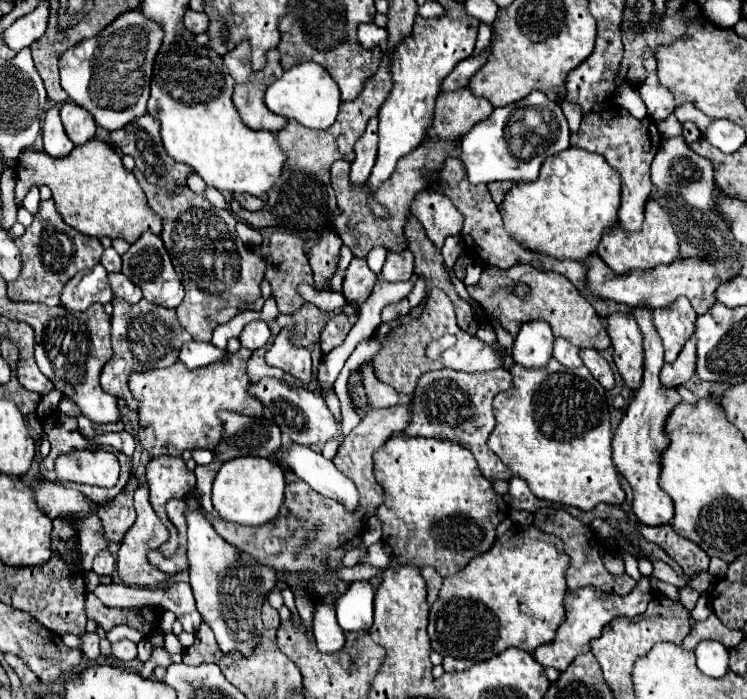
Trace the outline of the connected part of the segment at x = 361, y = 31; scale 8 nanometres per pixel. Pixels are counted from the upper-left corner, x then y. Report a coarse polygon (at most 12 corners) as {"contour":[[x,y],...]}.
{"contour":[[358,26],[358,40],[366,50],[388,38],[386,28]]}

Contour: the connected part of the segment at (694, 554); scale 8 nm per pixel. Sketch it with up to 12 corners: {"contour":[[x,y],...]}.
{"contour":[[670,524],[640,526],[694,578],[708,570],[708,554],[678,536]]}

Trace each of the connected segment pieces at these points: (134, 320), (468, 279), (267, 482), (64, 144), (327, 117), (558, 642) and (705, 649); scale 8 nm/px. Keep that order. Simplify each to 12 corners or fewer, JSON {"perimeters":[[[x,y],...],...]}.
{"perimeters":[[[112,300],[100,384],[136,410],[128,376],[166,368],[192,336],[176,310]],[[471,263],[466,267],[465,286],[478,282],[482,263]],[[270,458],[224,462],[212,504],[228,522],[278,516],[284,470]],[[58,108],[46,112],[44,150],[54,158],[68,156],[74,148],[62,128]],[[314,62],[286,70],[266,106],[312,130],[334,124],[340,88]],[[648,578],[626,596],[586,586],[564,596],[566,620],[534,658],[566,670],[616,616],[644,614]],[[716,640],[694,648],[696,666],[720,678],[728,672],[728,650]]]}

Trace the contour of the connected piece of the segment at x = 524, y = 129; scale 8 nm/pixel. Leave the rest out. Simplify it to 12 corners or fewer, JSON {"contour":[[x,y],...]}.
{"contour":[[534,90],[460,140],[472,184],[532,182],[570,146],[560,104]]}

